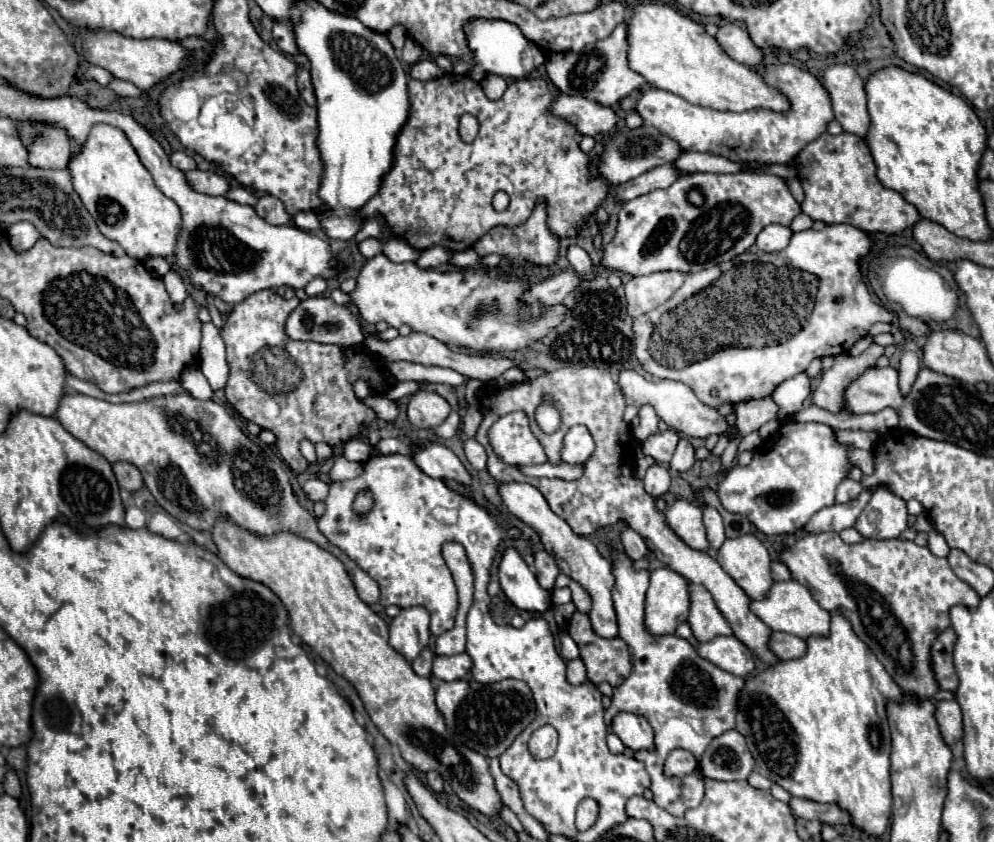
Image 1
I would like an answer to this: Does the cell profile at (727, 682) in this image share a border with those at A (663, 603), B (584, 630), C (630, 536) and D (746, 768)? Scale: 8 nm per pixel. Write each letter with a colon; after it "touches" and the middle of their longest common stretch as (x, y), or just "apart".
A: touches (643, 613)
B: touches (628, 657)
C: touches (628, 555)
D: touches (714, 738)

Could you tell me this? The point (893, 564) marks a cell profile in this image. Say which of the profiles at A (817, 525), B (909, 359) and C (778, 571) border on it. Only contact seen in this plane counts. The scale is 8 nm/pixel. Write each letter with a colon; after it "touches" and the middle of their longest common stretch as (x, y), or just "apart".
A: touches (824, 530)
B: apart
C: touches (787, 568)

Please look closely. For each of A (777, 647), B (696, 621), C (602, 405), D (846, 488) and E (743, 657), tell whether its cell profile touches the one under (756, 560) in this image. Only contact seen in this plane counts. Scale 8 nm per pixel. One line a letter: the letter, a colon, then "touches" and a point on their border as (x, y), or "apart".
A: apart
B: apart
C: touches (732, 578)
D: apart
E: apart

